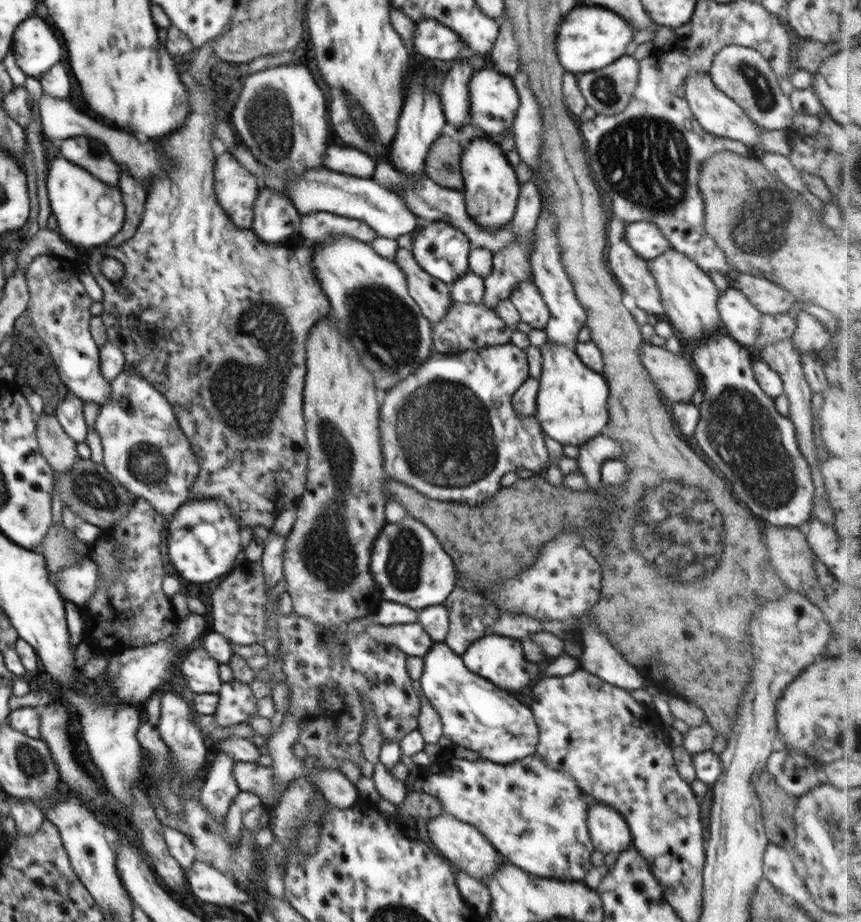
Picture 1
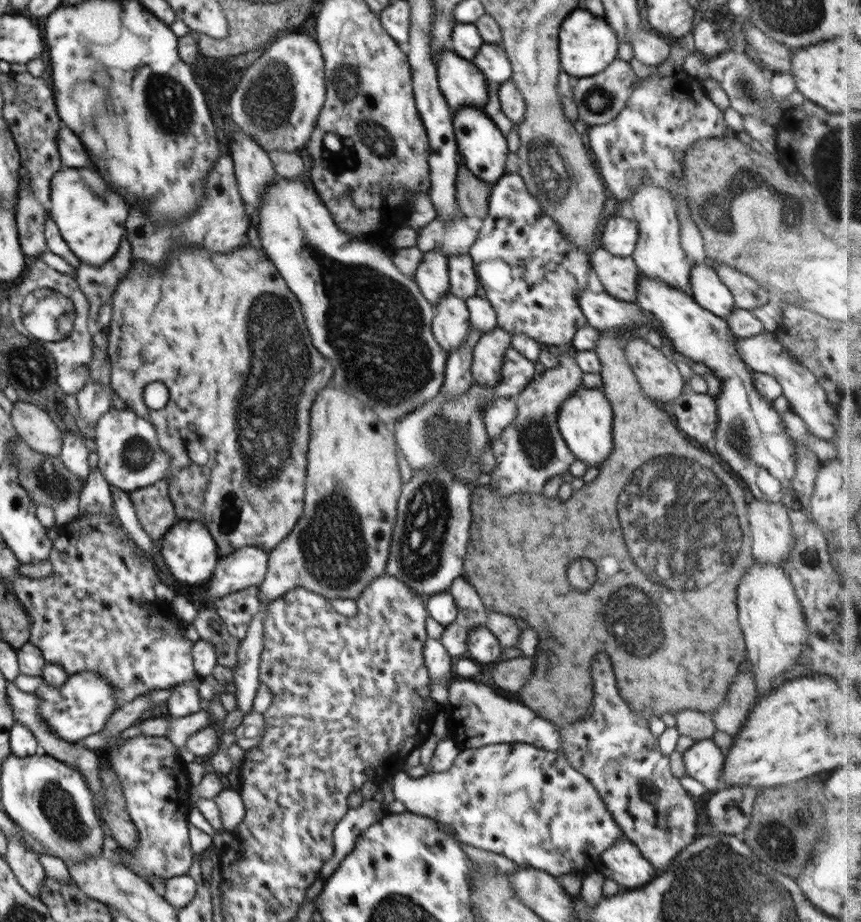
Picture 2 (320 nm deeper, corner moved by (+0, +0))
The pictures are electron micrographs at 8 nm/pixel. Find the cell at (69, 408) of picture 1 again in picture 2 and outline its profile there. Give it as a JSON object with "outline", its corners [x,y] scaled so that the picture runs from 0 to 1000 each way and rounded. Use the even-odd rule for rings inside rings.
{"outline":[[[79,469],[73,474],[73,483],[69,492],[72,503],[93,521],[99,522],[103,517],[102,486],[95,478],[95,472]]]}

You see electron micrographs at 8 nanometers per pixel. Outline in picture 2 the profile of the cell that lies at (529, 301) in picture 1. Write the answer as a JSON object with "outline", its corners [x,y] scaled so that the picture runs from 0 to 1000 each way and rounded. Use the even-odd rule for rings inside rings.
{"outline":[[[590,188],[571,200],[567,217],[567,233],[546,268],[545,277],[557,308],[577,341],[577,354],[595,362],[611,362],[626,372],[660,375],[682,345],[670,326],[670,319],[683,313],[686,285],[684,275],[655,257],[649,243],[633,232],[628,219],[616,210],[602,188]]]}

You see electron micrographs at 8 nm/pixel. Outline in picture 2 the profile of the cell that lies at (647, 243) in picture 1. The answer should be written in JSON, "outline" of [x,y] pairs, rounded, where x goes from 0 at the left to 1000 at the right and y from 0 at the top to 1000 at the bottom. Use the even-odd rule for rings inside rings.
{"outline":[[[715,232],[706,238],[702,249],[697,251],[695,265],[713,278],[729,279],[736,273],[741,260],[741,246],[736,239]]]}

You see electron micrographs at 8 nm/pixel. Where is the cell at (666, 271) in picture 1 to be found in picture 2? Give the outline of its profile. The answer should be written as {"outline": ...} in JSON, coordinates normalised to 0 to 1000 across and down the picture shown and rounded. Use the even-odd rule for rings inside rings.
{"outline":[[[746,195],[736,209],[736,215],[732,215],[731,218],[734,236],[742,249],[741,260],[733,279],[742,291],[743,297],[762,306],[771,306],[774,310],[801,320],[804,286],[791,266],[787,227],[783,223],[778,209],[757,196]]]}

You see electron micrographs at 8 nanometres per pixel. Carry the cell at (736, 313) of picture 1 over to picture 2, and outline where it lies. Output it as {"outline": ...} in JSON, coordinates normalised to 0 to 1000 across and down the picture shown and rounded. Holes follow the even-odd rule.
{"outline":[[[828,286],[806,287],[801,295],[801,311],[805,324],[815,334],[842,346],[855,334],[851,319],[832,298]]]}

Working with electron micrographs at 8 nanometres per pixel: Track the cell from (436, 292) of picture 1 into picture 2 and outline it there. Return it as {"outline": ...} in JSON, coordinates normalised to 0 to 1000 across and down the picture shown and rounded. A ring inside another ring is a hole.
{"outline":[[[525,318],[510,323],[501,357],[506,371],[517,382],[527,382],[542,368],[547,349],[540,324]]]}

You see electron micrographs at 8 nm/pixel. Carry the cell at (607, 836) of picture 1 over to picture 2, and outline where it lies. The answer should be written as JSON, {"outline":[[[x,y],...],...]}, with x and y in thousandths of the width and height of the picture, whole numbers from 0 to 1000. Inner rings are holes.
{"outline":[[[725,907],[699,925],[698,937],[703,952],[717,957],[726,965],[748,963],[765,947],[743,921]]]}

